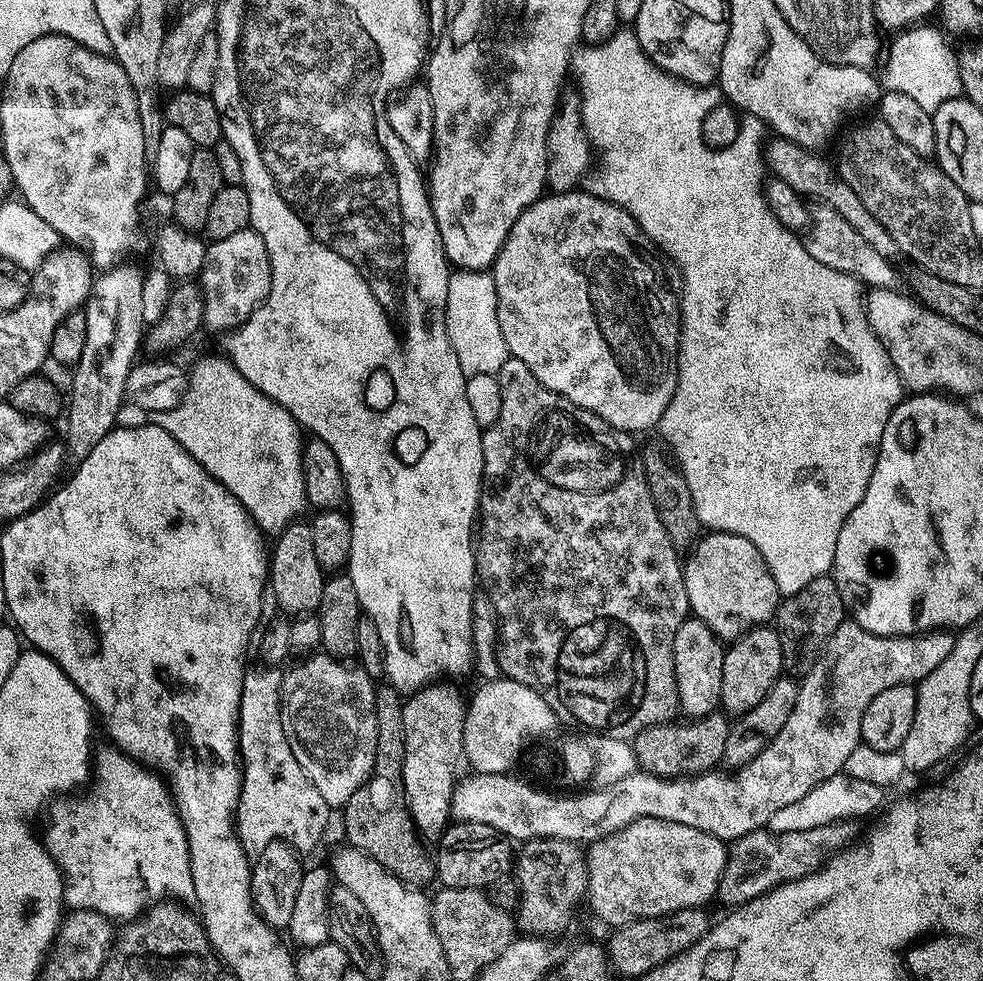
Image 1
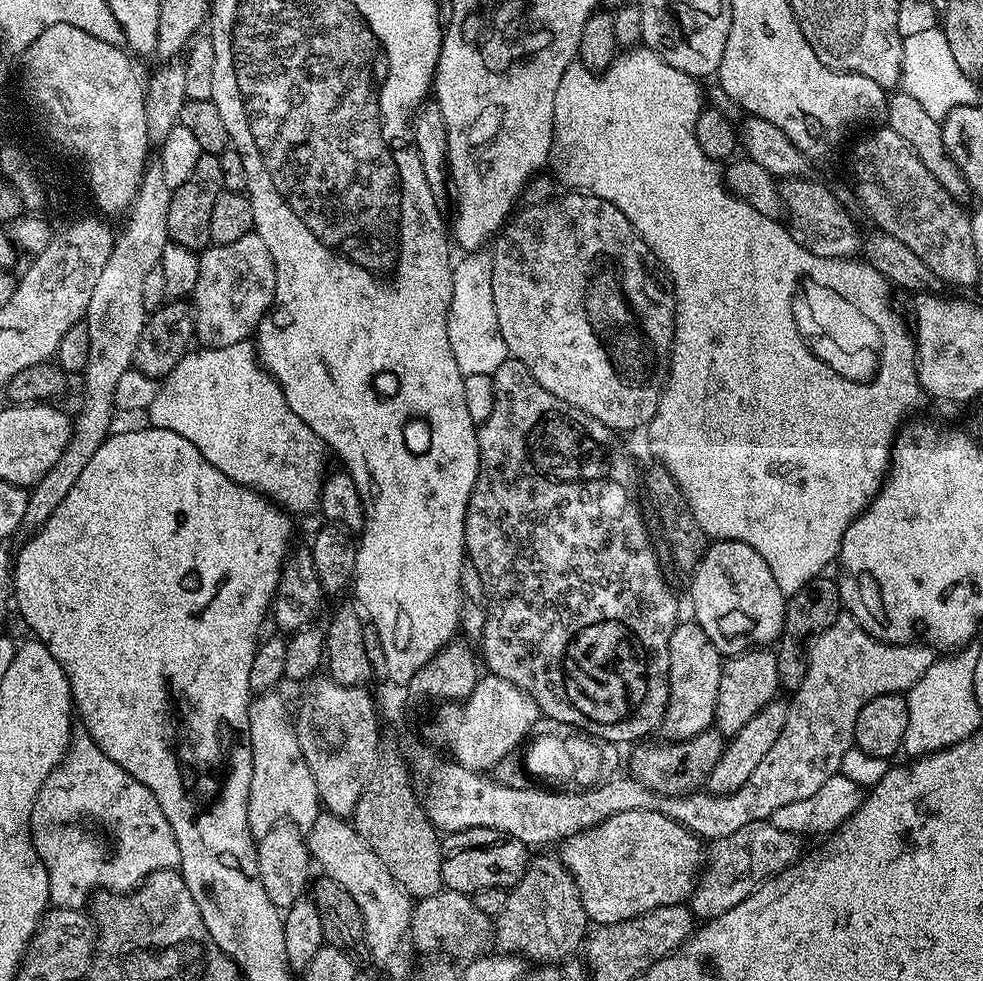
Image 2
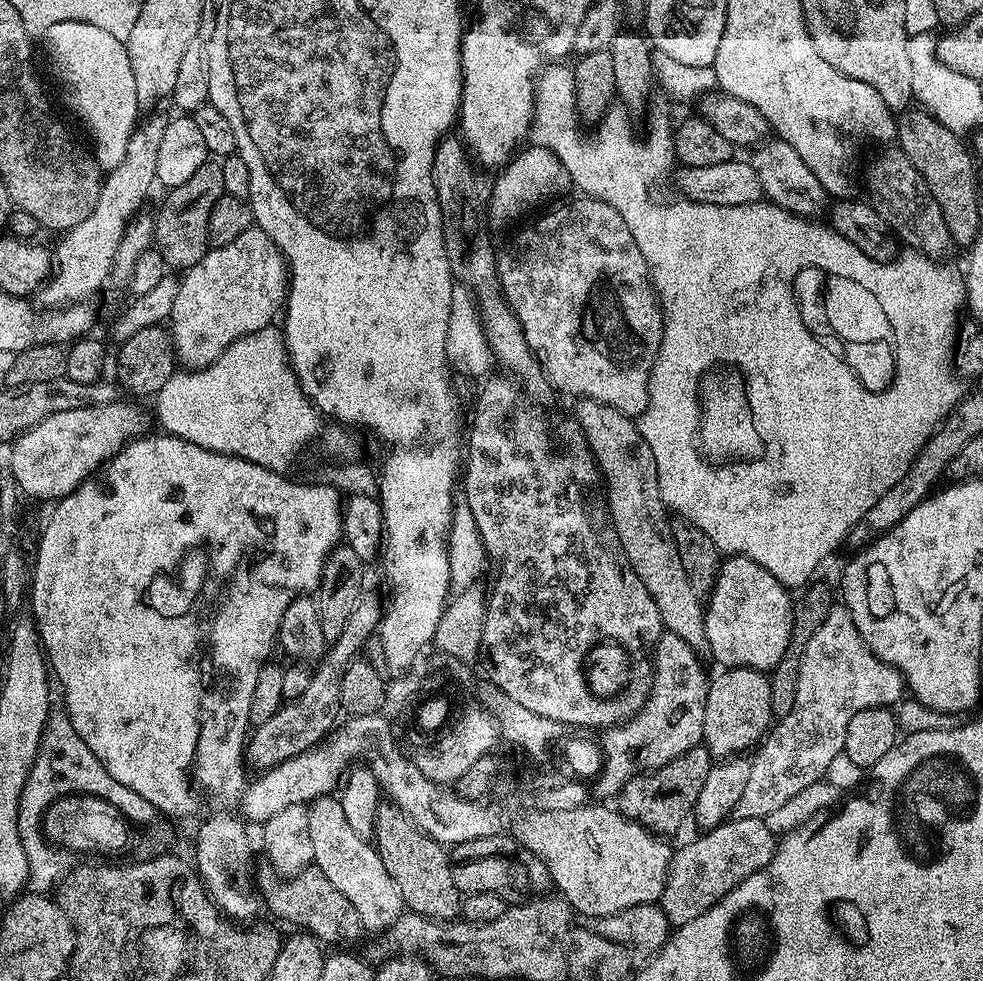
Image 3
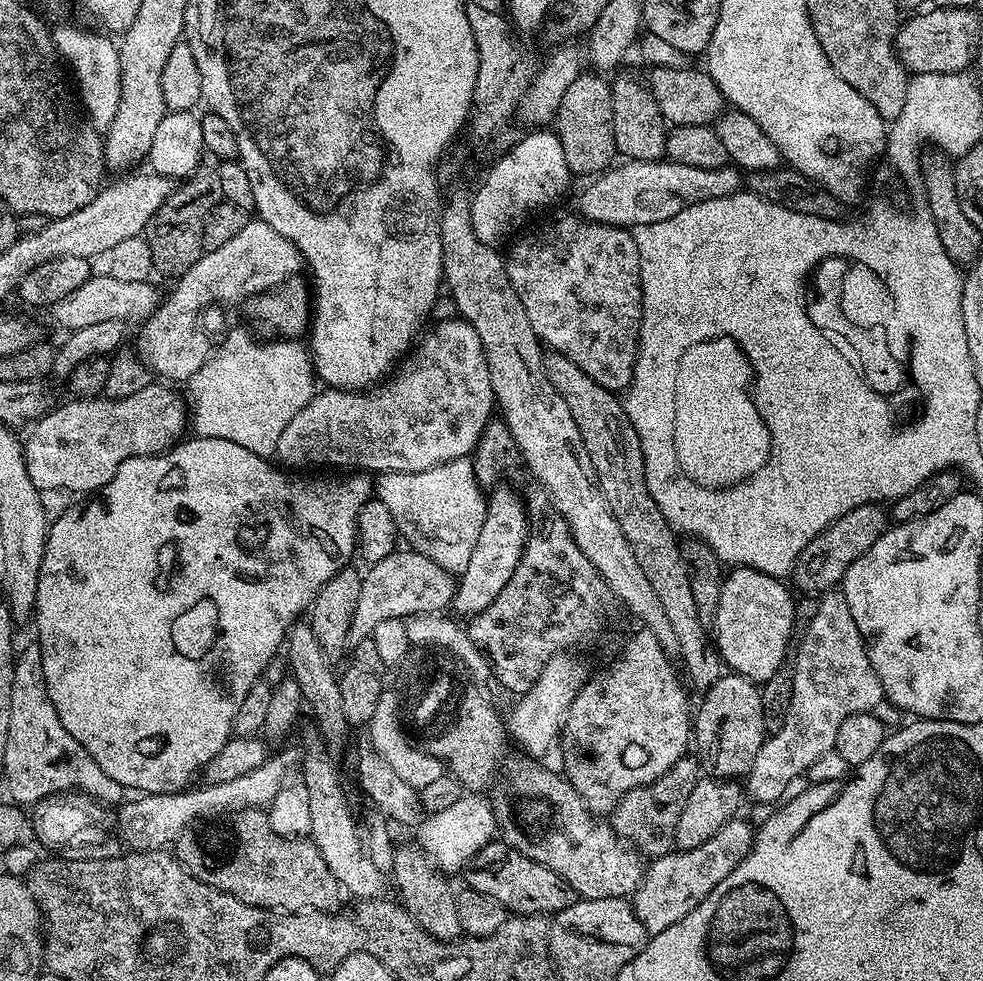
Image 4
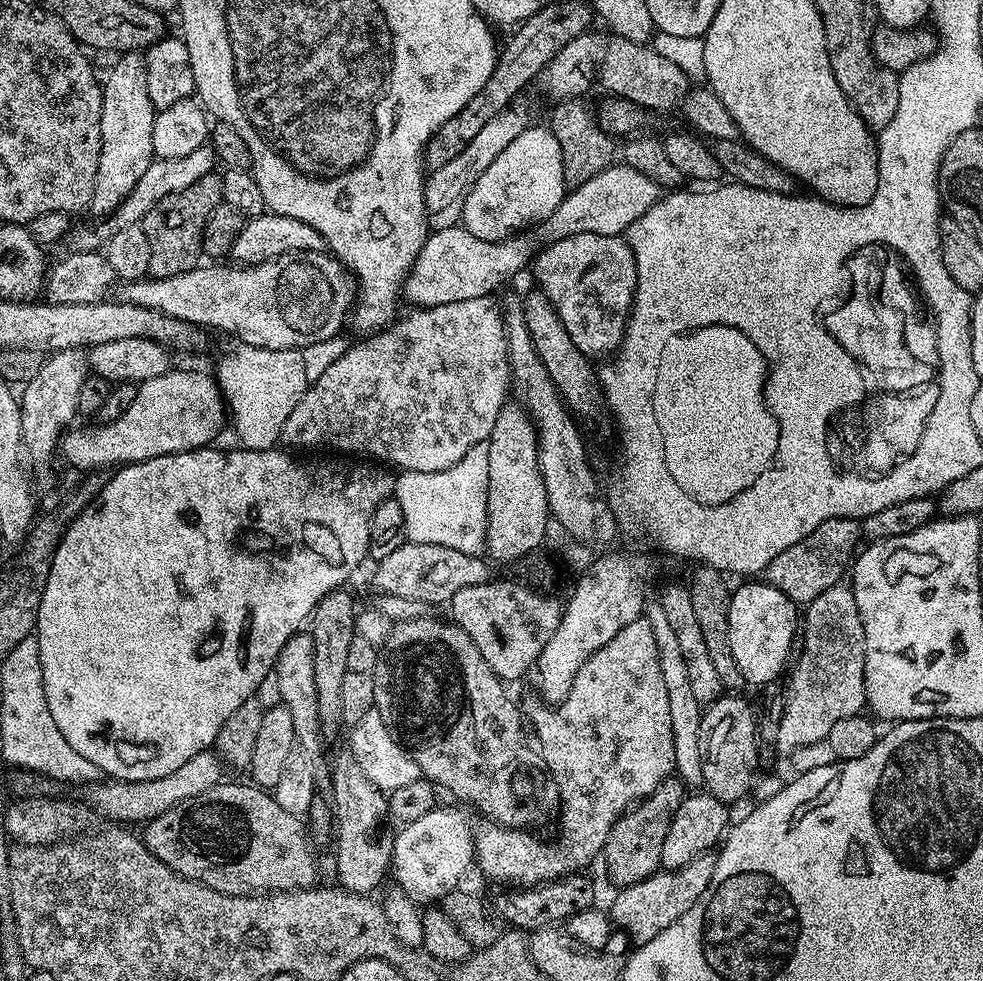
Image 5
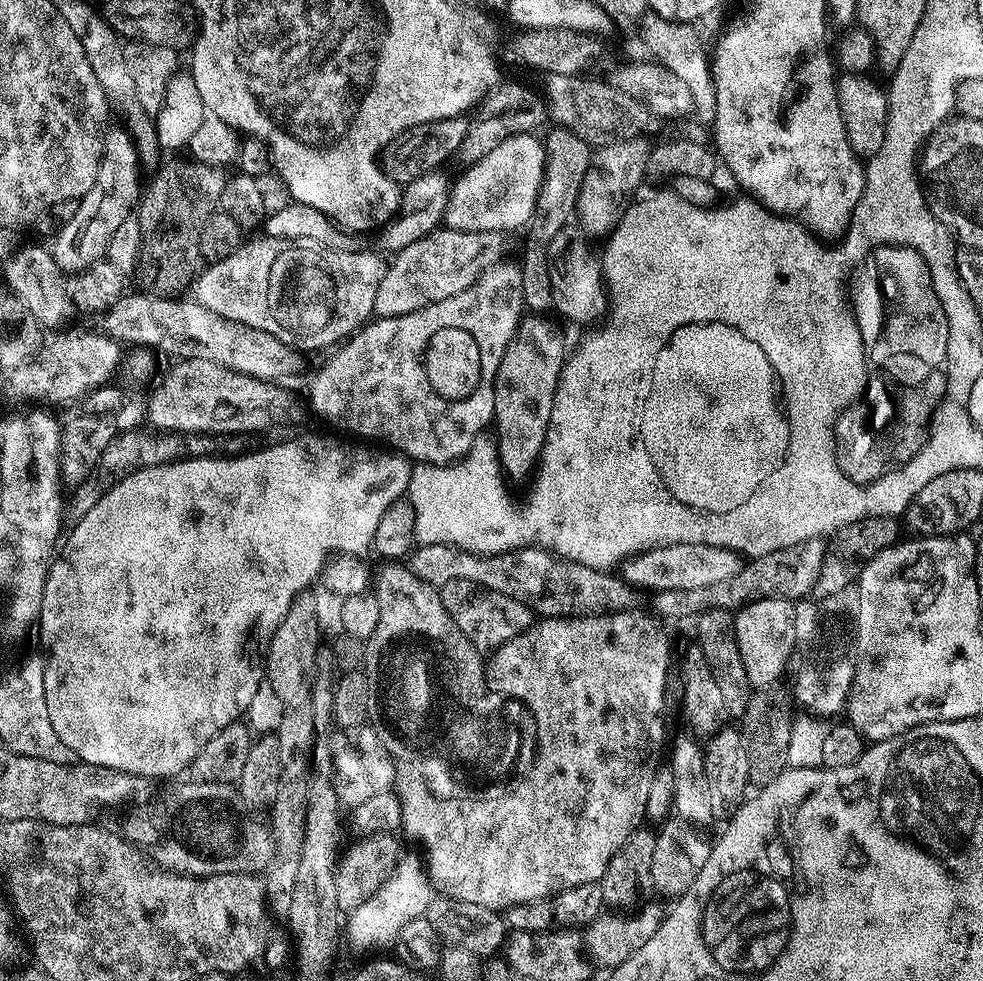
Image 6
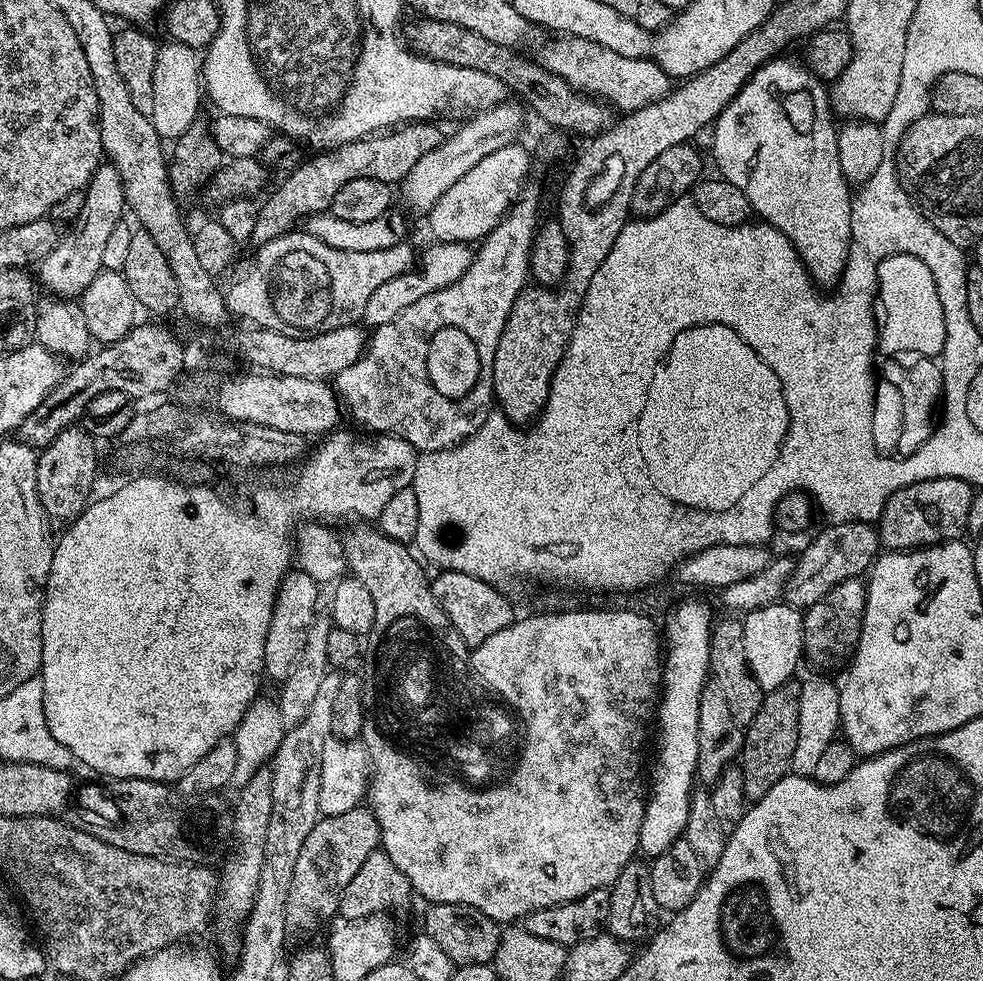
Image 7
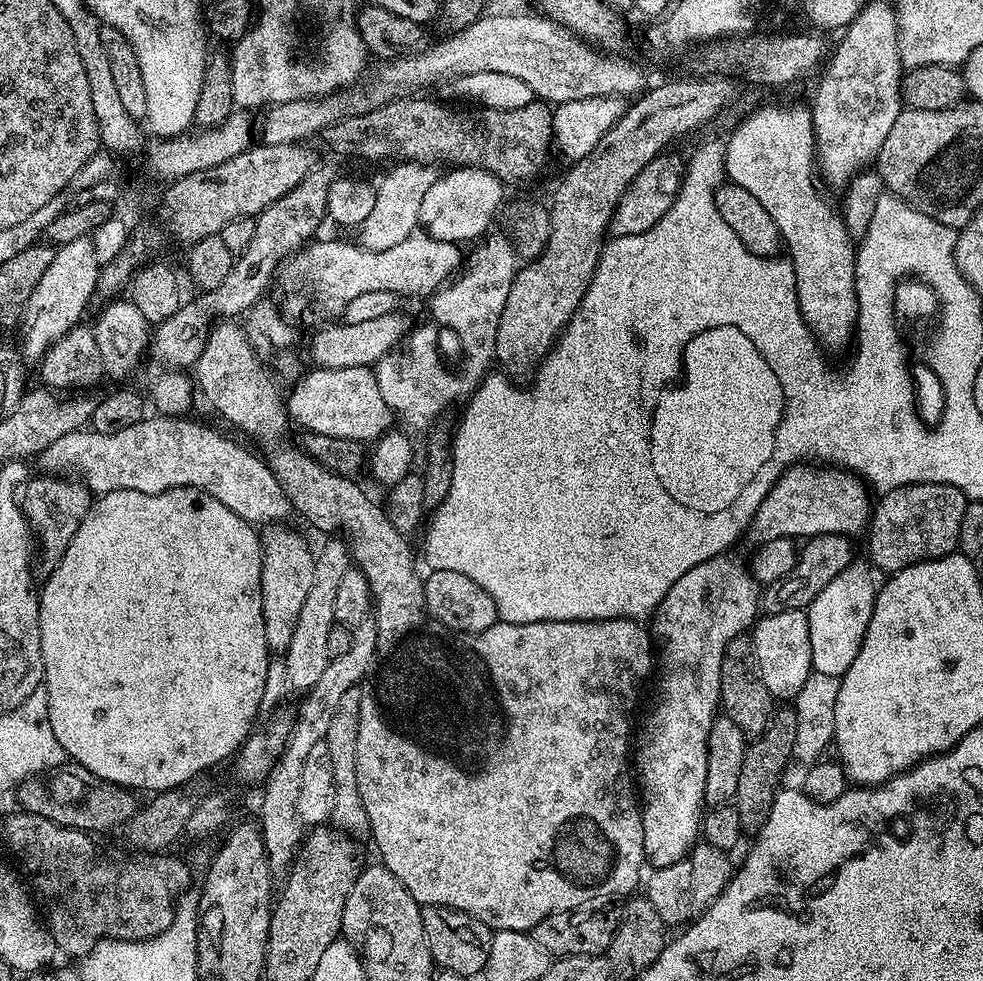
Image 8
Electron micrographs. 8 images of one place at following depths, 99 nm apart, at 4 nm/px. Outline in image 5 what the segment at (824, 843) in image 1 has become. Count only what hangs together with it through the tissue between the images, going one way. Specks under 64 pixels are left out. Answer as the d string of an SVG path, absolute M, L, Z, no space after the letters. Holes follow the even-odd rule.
M715 851L704 852L676 872L661 870L642 882L620 888L612 900L610 919L613 925L627 932L629 941L636 946L650 942L650 938L658 938L666 926L678 922L678 918L682 918L682 914L702 898L702 890L706 890L706 886L710 886L710 878L714 878L716 857Z

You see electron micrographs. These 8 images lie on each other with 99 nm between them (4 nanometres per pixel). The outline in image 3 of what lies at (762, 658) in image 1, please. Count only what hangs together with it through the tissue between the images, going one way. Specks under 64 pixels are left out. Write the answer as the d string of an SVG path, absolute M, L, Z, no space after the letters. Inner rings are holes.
M724 668L711 677L706 694L706 718L702 718L703 747L713 758L736 758L747 748L753 749L773 727L774 717L770 706L770 682L768 676L753 668Z

